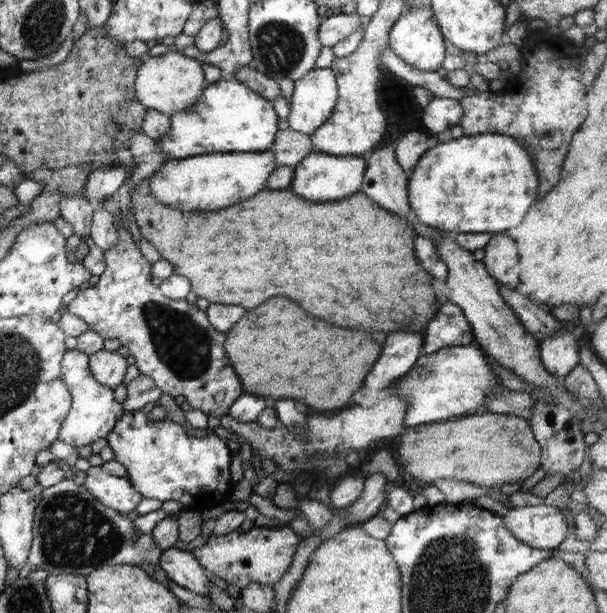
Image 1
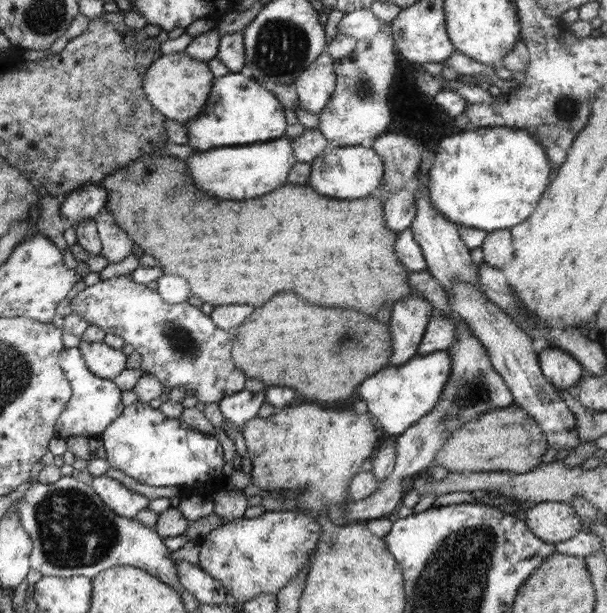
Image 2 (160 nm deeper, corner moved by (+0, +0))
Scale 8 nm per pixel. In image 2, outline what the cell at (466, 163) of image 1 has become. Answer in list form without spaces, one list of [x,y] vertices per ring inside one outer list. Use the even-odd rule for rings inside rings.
[[[503,126],[470,127],[462,132],[454,132],[454,136],[446,136],[438,142],[438,146],[432,146],[436,155],[435,162],[427,171],[428,198],[430,204],[456,224],[484,230],[487,233],[511,229],[534,212],[550,184],[552,170],[547,152],[538,144],[538,139],[528,131]]]

